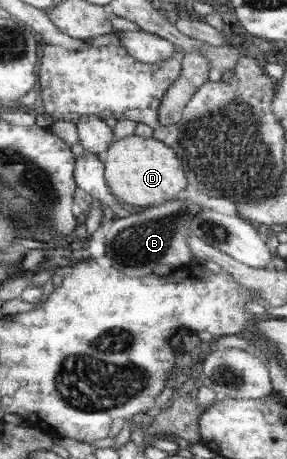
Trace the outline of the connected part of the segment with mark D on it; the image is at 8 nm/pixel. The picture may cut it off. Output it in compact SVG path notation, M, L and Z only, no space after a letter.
M135 134L117 140L100 159L105 163L106 179L113 194L131 210L168 203L189 186L184 162L172 147L155 138L141 138Z

